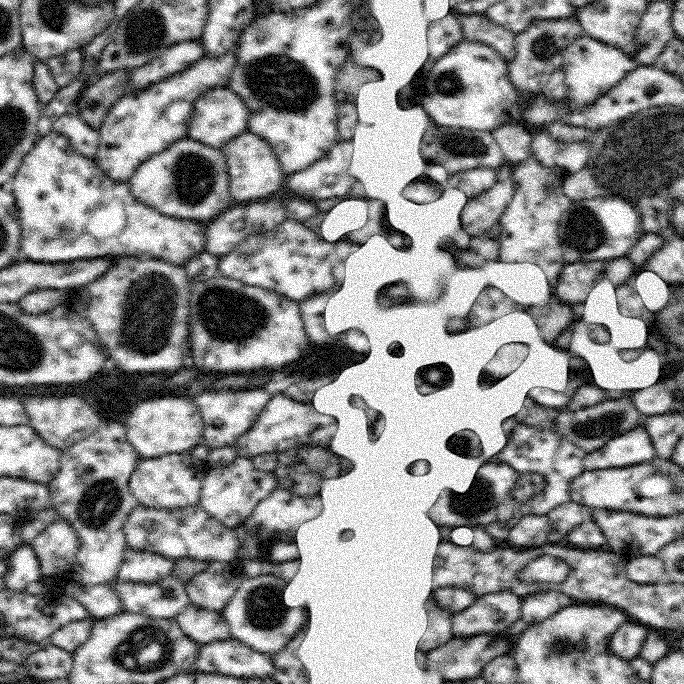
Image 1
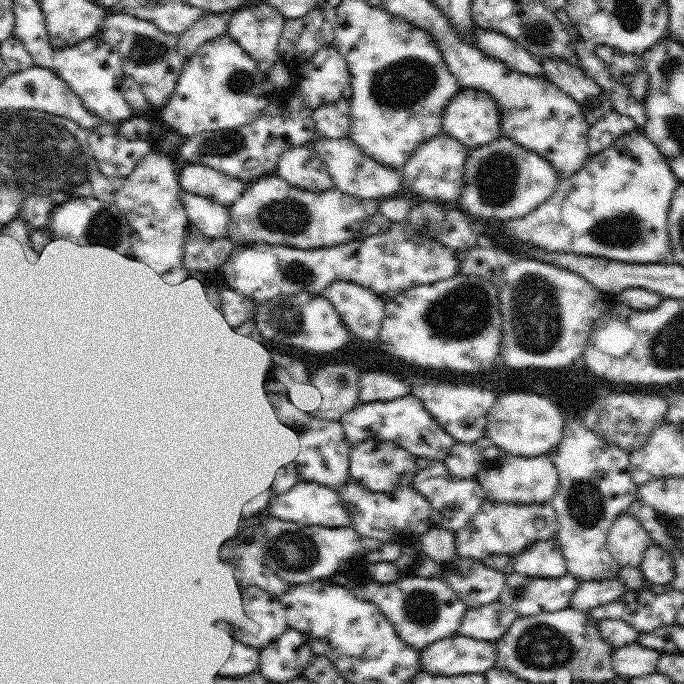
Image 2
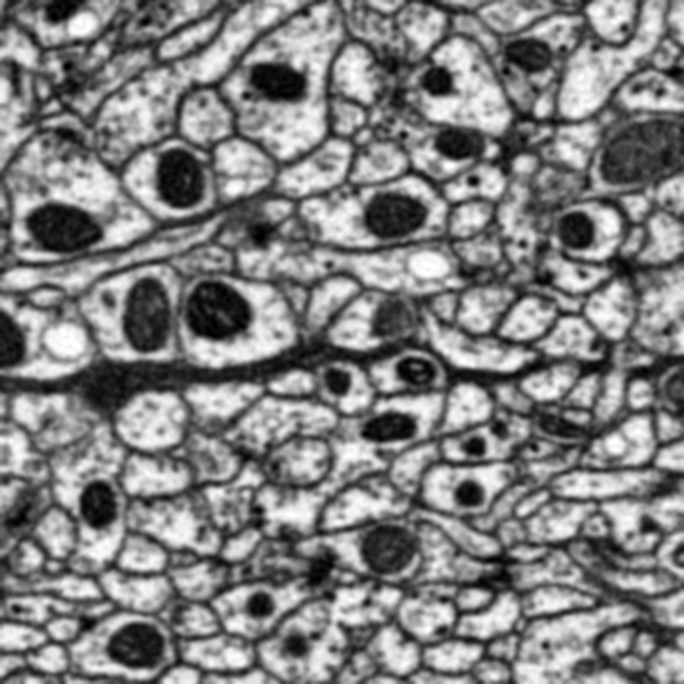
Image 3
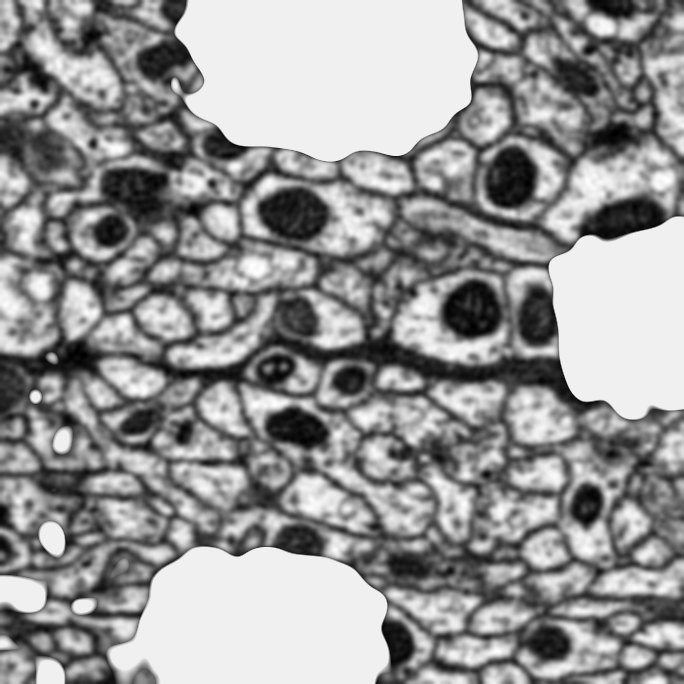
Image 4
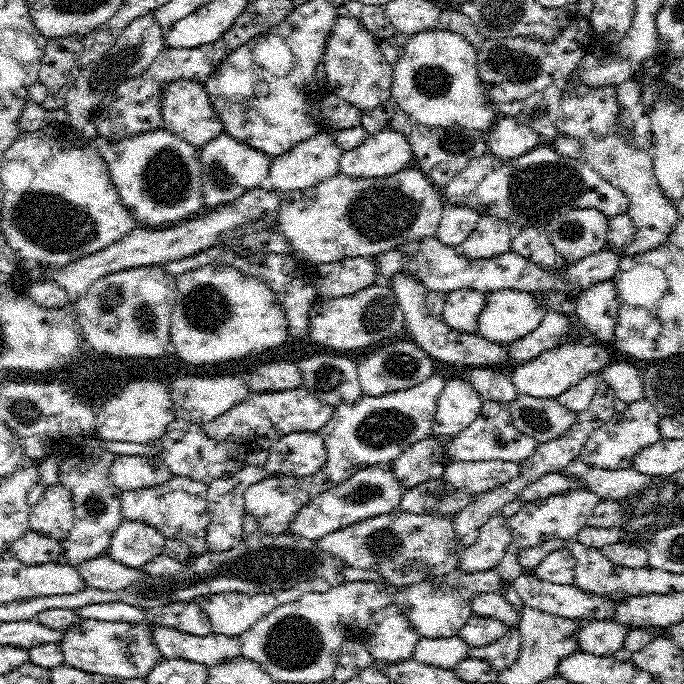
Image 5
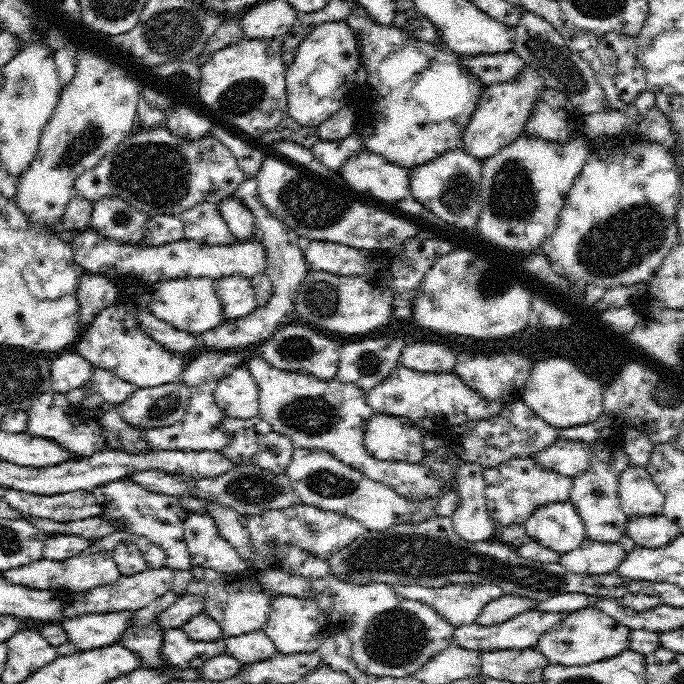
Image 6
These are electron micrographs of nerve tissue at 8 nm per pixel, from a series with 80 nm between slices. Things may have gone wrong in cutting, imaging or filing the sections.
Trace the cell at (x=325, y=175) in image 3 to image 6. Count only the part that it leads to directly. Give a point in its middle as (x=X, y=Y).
(x=365, y=172)

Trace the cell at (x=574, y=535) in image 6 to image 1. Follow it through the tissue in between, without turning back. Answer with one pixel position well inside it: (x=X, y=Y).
(x=140, y=567)

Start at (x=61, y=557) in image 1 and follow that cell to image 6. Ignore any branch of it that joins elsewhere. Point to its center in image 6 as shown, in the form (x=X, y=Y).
(x=640, y=496)

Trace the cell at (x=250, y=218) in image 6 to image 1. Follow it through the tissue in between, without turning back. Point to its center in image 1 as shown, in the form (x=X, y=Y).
(x=478, y=215)

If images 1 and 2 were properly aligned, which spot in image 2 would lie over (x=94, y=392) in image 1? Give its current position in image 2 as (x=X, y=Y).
(x=589, y=392)

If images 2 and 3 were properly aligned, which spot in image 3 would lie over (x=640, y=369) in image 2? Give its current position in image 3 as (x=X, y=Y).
(x=43, y=369)

